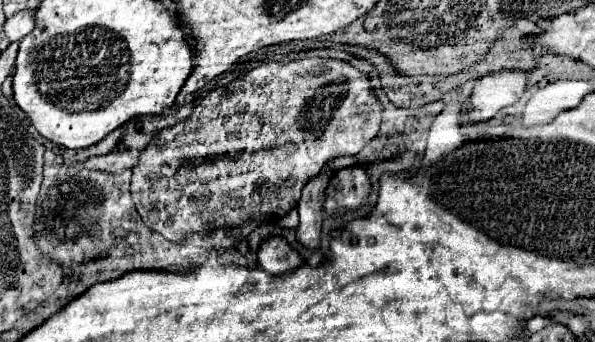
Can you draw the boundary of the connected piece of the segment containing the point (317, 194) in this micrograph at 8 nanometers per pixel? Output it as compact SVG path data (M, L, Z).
M335 156L325 164L323 172L307 182L303 188L301 200L297 204L299 212L299 226L297 226L297 240L305 248L319 248L321 244L321 226L323 226L323 198L325 188L329 184L329 178L335 174L333 166Z

